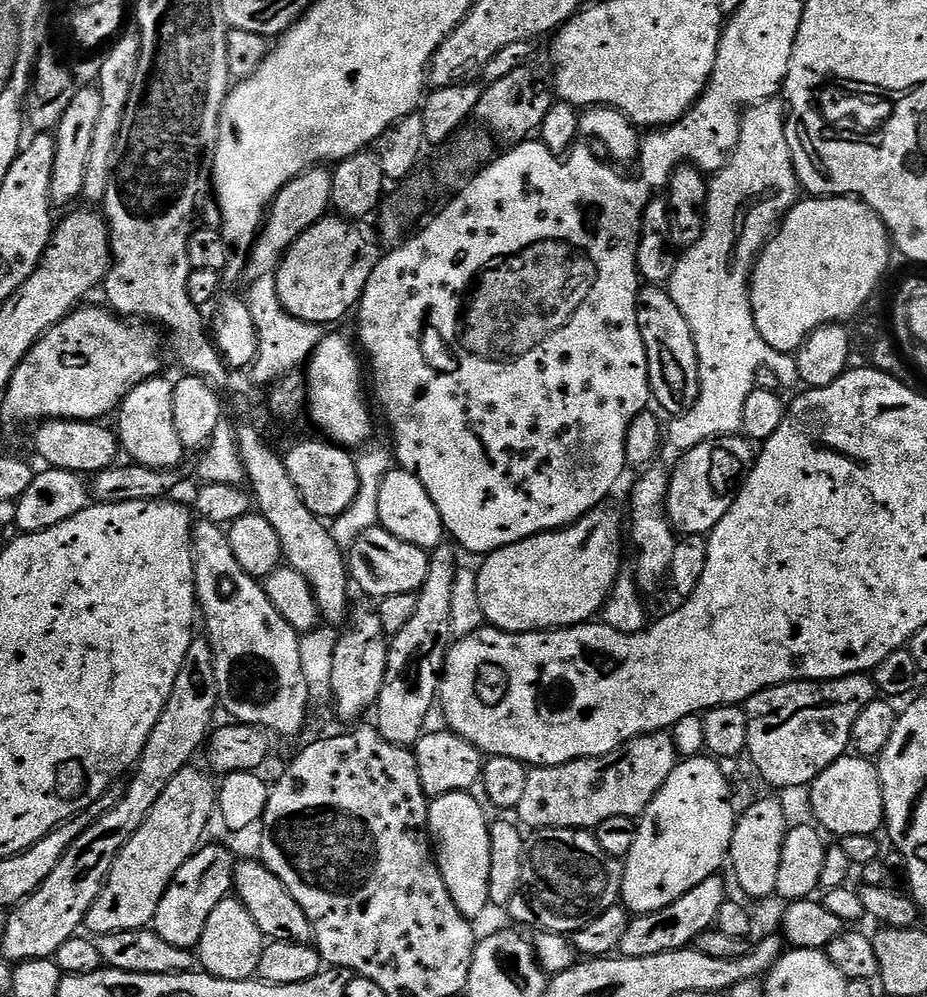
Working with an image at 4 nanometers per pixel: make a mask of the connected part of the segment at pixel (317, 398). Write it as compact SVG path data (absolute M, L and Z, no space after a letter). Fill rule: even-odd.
M329 331L322 342L318 342L306 365L306 400L309 405L312 403L313 422L325 432L321 433L331 443L349 450L359 449L373 439L372 416L364 401L364 388L360 385L360 364L356 361L355 352L358 352L358 348L353 337L351 340L340 332Z

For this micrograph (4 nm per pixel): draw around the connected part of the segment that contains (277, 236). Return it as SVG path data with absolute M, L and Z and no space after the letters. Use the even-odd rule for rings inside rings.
M317 166L309 168L298 178L294 178L286 186L282 186L279 194L273 198L266 213L256 242L250 249L248 264L256 270L272 270L279 265L284 258L284 253L295 240L310 226L314 226L325 216L329 215L332 208L332 174L327 167Z

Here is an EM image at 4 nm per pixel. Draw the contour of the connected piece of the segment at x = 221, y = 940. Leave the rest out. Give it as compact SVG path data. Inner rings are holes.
M239 898L223 900L214 906L210 918L206 918L206 930L202 930L198 945L199 967L223 980L253 979L258 970L258 962L262 962L265 943L266 938L258 922L254 922L248 907Z

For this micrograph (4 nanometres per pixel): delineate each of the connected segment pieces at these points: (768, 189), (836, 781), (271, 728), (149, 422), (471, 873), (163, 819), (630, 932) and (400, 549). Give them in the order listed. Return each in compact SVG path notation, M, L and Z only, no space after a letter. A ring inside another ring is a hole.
M776 98L762 104L753 104L741 115L740 141L736 143L736 149L732 151L727 164L711 177L708 186L708 207L702 238L677 259L674 274L666 285L670 298L674 298L674 306L682 310L686 322L690 322L694 346L698 350L700 371L698 402L694 402L689 412L684 412L671 421L672 444L679 450L693 448L718 436L734 436L741 431L742 410L746 406L746 398L750 398L756 388L758 370L774 370L784 386L792 383L795 385L800 378L795 355L774 350L770 342L766 342L766 338L758 334L758 326L754 326L752 303L748 297L752 265L765 244L772 239L784 215L796 205L802 192L790 146L786 142L785 123L785 105Z
M845 754L835 760L813 784L810 785L812 792L812 812L816 815L815 823L825 833L833 832L836 838L843 838L850 834L866 834L876 836L885 827L884 818L884 785L880 783L880 769L871 759L855 754Z
M197 519L192 530L192 551L196 562L194 574L196 575L198 612L202 617L202 628L204 624L205 630L208 631L206 633L208 644L214 650L214 674L218 674L218 694L223 711L225 708L232 715L229 717L233 721L241 724L253 724L255 728L263 728L269 734L277 732L280 736L298 735L303 730L304 723L308 720L308 706L310 706L306 679L303 678L302 674L301 655L299 654L300 636L290 626L290 622L286 622L286 618L282 618L282 614L278 614L278 610L274 610L270 598L264 592L263 583L257 577L246 574L246 570L242 570L242 566L238 566L238 558L234 558L234 550L230 550L227 531L221 525Z
M153 378L134 386L130 394L121 402L118 409L120 421L114 424L118 433L120 447L129 461L147 468L179 469L186 456L182 446L182 438L178 438L178 430L174 427L174 390L173 381L165 378Z
M471 791L442 794L429 803L428 835L442 882L446 882L450 898L454 898L454 906L469 918L477 918L489 911L490 821L482 814L478 802L474 802Z
M196 766L186 767L170 786L166 786L166 790L162 790L162 798L154 802L154 810L150 810L138 834L126 842L110 870L104 889L98 894L94 906L90 906L83 922L89 933L101 936L135 928L144 930L151 925L158 902L162 902L162 894L166 894L174 874L178 874L180 867L201 847L204 831L214 820L218 808L218 784L207 771L204 772L199 772Z
M717 874L706 878L694 890L690 890L678 902L666 906L662 910L645 912L629 919L626 938L622 938L618 952L619 955L630 958L650 958L650 954L666 954L679 948L695 945L703 932L715 925L718 910L722 910L726 899L724 893L723 875Z
M379 526L366 530L366 534L362 534L362 538L358 538L352 544L350 551L347 553L348 571L350 580L353 585L356 584L368 596L379 598L389 596L390 594L410 594L420 591L421 586L426 582L426 574L428 573L428 557L429 553L423 548L414 546L410 542L402 542L402 538L394 538L394 534L390 534L386 529Z

